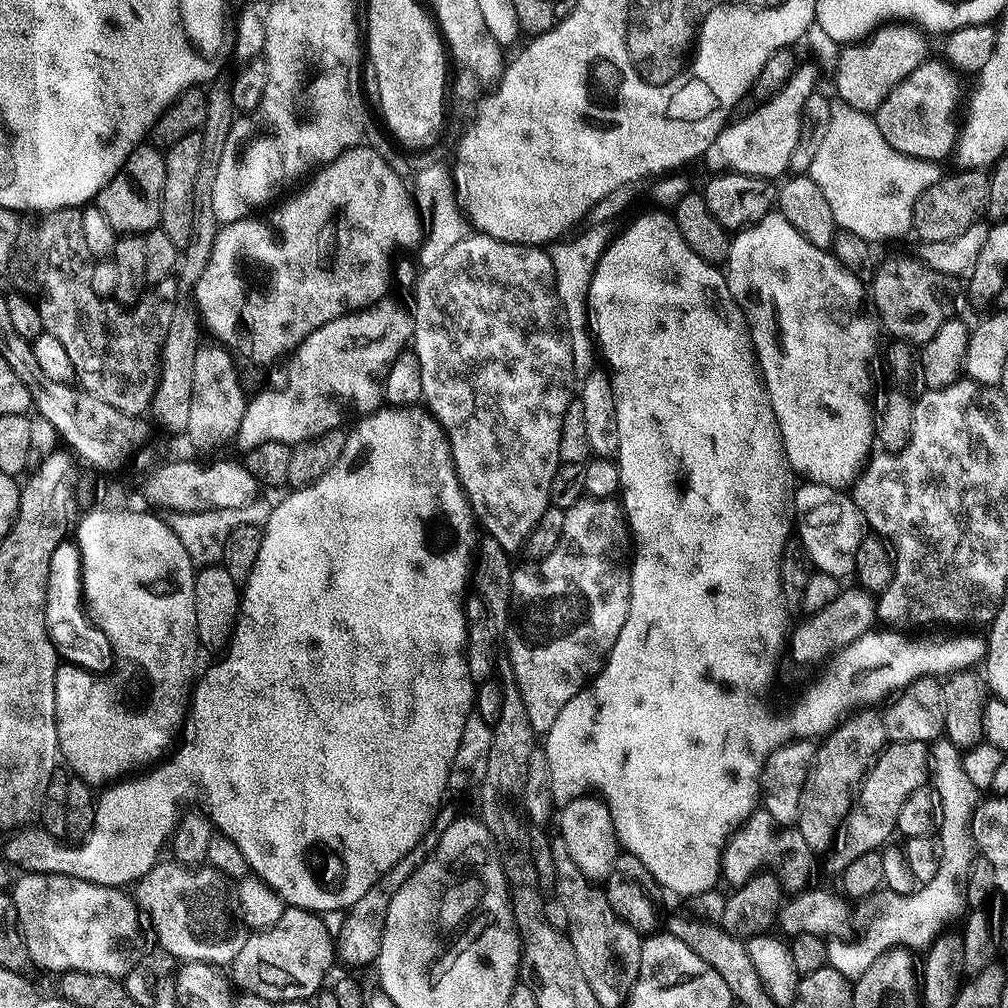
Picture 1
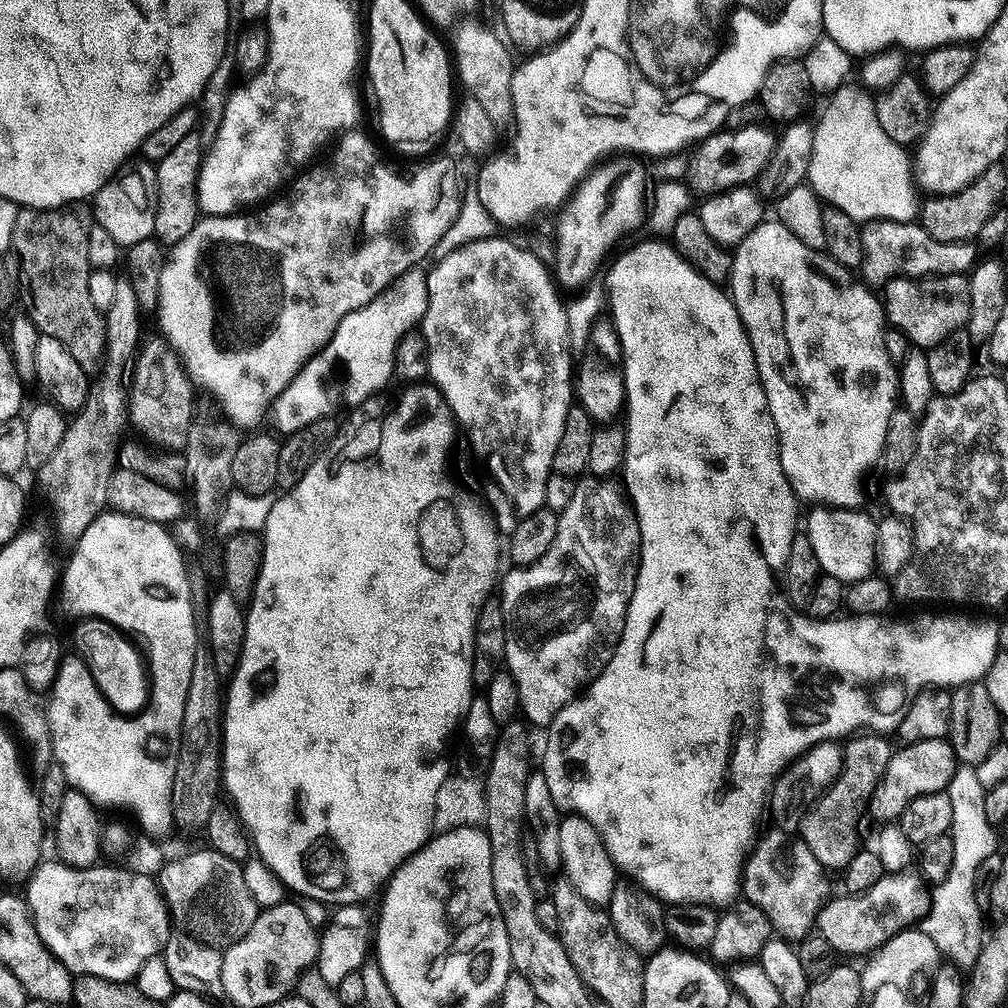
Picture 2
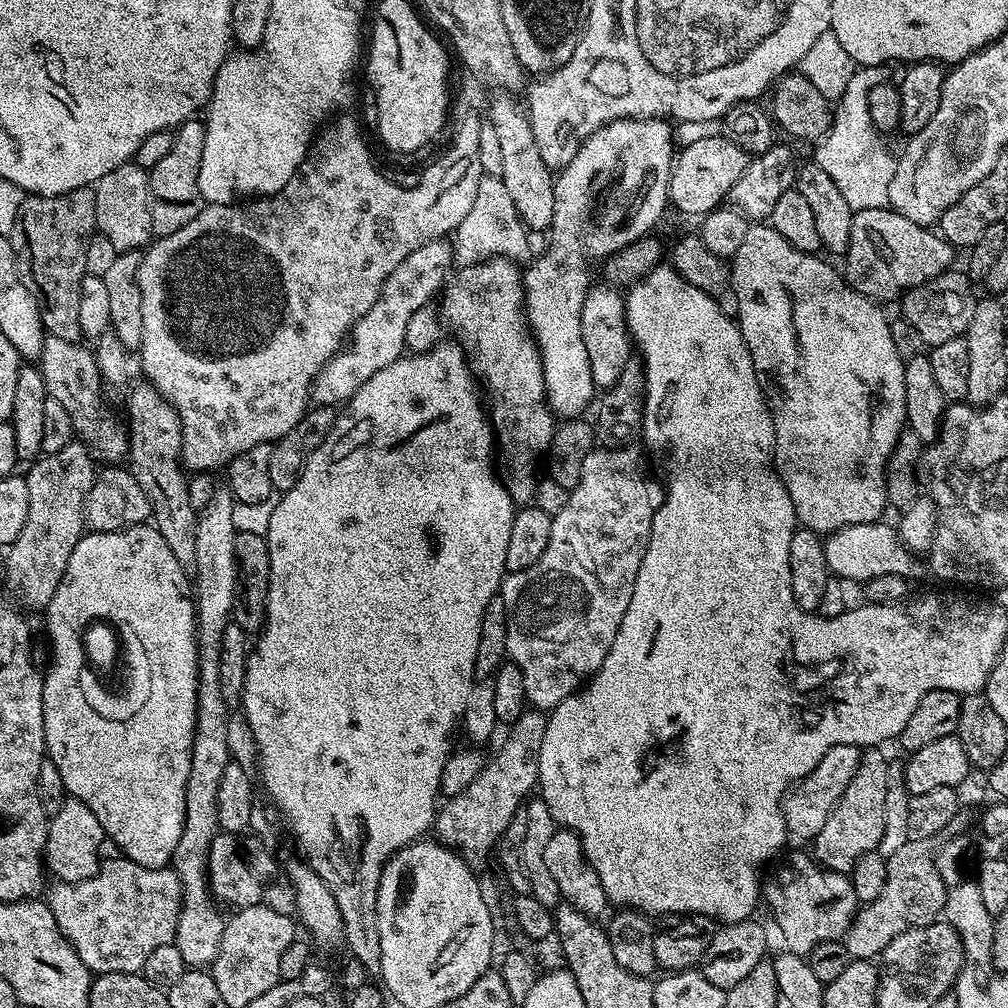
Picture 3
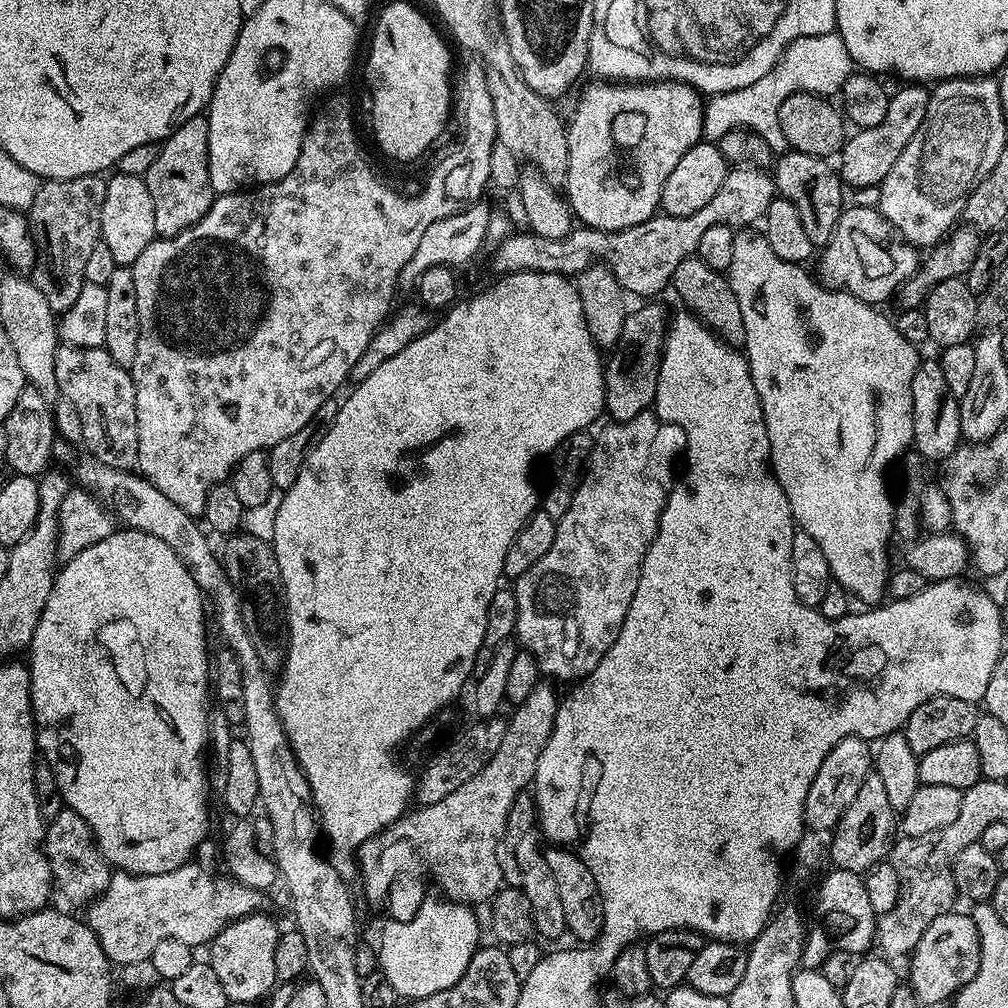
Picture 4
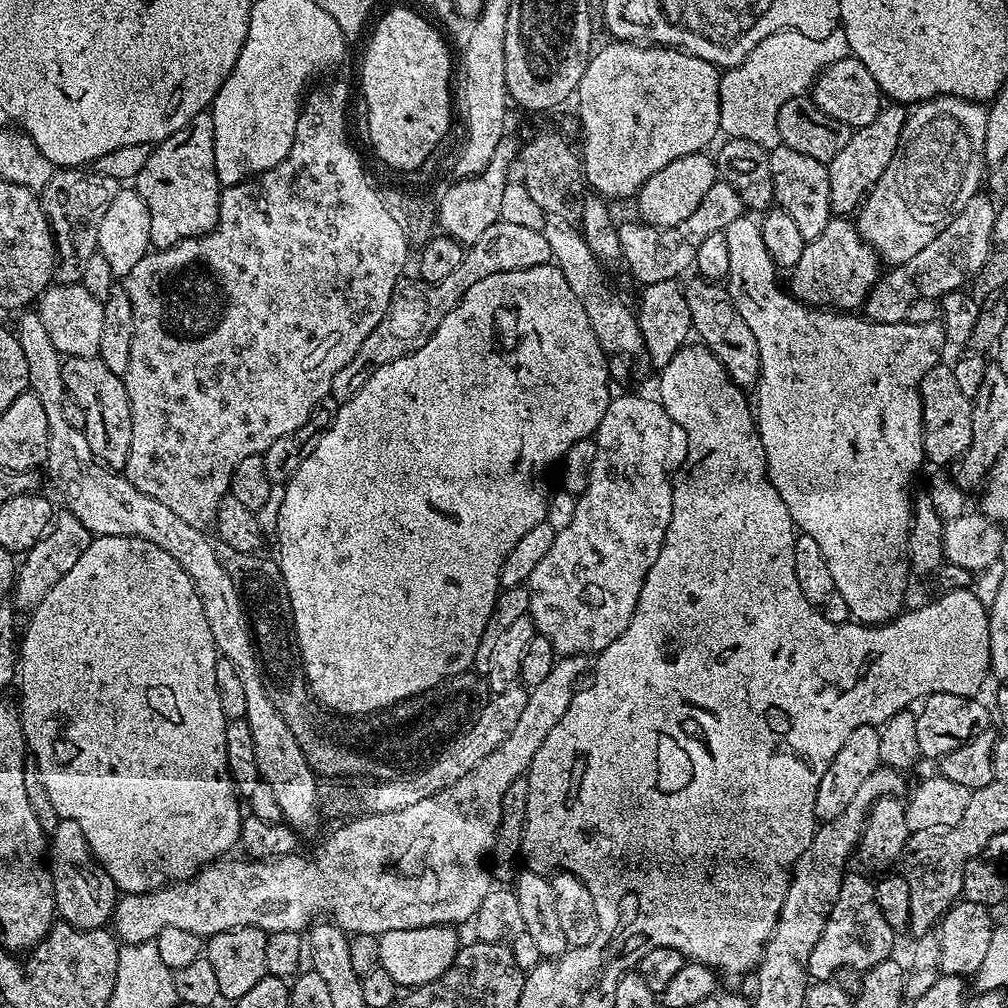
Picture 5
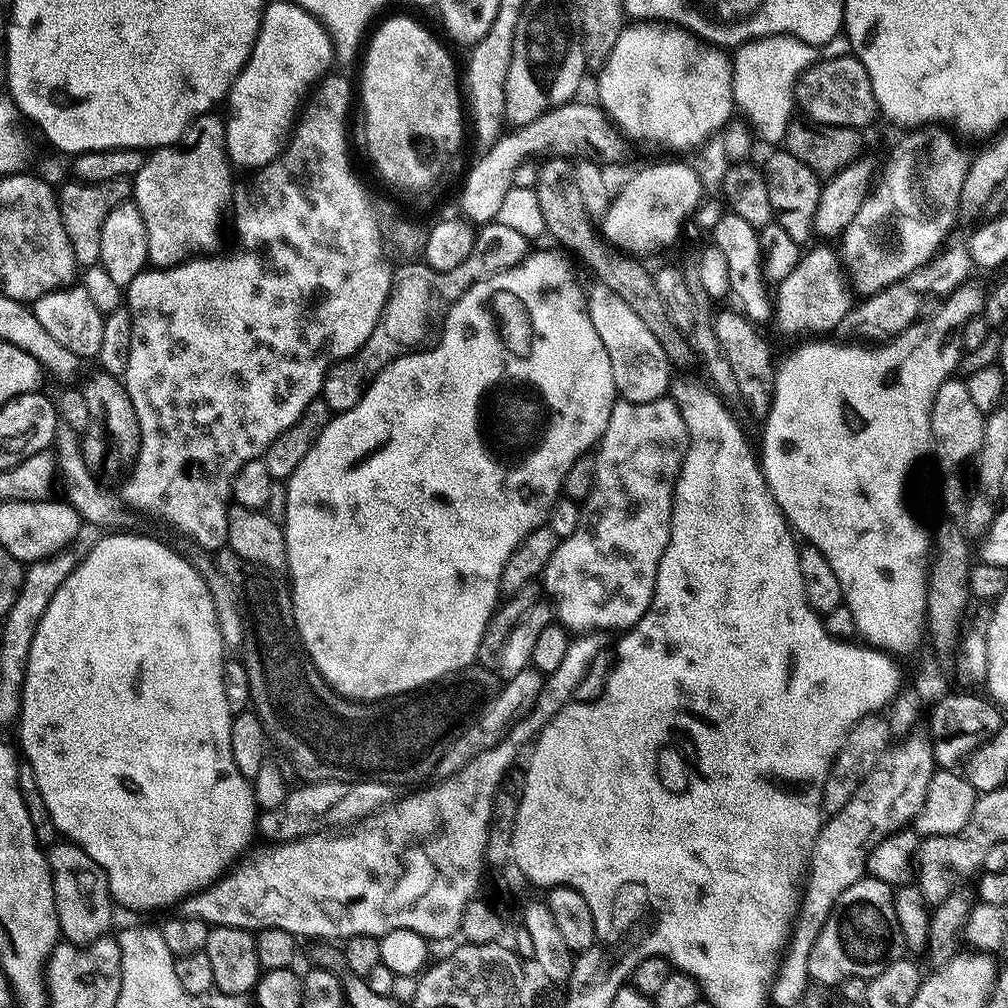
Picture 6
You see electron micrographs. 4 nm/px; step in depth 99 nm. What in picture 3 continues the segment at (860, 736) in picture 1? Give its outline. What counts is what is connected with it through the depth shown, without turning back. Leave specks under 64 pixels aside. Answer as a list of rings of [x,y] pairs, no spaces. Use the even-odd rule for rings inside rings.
[[[876,746],[861,751],[860,765],[854,778],[850,778],[850,786],[846,786],[846,794],[838,798],[830,818],[826,818],[826,826],[822,826],[822,830],[816,835],[815,859],[832,872],[851,873],[854,862],[858,862],[862,854],[879,849],[882,838],[882,809],[886,806],[890,763],[889,757],[884,757],[880,751]]]

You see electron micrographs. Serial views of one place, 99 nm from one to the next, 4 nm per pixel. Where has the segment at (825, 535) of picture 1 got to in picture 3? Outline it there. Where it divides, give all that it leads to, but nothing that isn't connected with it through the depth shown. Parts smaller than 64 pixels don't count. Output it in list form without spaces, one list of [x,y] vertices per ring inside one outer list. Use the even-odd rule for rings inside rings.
[[[885,522],[874,524],[851,524],[831,533],[824,540],[828,571],[845,582],[861,580],[867,582],[882,574],[896,574],[912,578],[916,572],[917,557],[905,548],[900,533]]]

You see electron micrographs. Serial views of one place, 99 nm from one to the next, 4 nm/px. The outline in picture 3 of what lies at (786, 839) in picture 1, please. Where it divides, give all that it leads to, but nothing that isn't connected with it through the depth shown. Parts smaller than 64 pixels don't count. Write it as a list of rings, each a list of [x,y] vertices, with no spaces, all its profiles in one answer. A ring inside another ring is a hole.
[[[792,852],[786,856],[775,865],[776,873],[763,881],[762,900],[772,907],[776,928],[784,939],[783,947],[806,958],[814,946],[843,940],[848,935],[848,927],[858,911],[858,901],[852,881],[845,873],[832,872],[821,866],[809,853],[809,857],[804,852]]]

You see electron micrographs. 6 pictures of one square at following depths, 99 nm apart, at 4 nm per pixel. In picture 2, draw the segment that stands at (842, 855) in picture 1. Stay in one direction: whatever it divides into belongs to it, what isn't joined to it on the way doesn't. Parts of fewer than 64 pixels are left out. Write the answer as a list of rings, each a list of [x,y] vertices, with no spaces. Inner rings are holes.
[[[947,739],[922,740],[905,743],[893,751],[890,762],[868,801],[867,811],[876,822],[892,822],[900,817],[902,810],[914,798],[922,794],[934,794],[947,789],[950,778],[954,778],[958,761],[951,743]]]

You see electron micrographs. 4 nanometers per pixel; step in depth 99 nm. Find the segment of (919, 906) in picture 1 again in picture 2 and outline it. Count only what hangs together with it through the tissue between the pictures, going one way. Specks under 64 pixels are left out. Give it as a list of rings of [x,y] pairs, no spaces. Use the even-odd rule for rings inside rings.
[[[960,764],[954,778],[950,778],[946,791],[954,813],[950,833],[954,842],[954,862],[943,882],[931,889],[932,905],[918,928],[938,946],[941,957],[947,958],[961,970],[971,970],[986,939],[980,904],[976,901],[976,880],[980,876],[982,858],[990,858],[990,854],[998,851],[997,829],[986,818],[986,789],[973,765]]]

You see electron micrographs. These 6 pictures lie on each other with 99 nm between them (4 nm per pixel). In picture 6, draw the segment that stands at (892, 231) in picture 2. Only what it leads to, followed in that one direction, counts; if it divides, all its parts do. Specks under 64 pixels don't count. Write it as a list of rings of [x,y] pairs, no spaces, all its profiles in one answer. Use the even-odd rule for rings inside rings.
[[[828,248],[814,249],[812,257],[808,257],[808,254],[801,255],[796,271],[775,289],[774,304],[776,328],[784,336],[820,338],[828,334],[824,332],[835,333],[842,318],[854,305],[850,286],[842,275],[842,261],[839,255]]]

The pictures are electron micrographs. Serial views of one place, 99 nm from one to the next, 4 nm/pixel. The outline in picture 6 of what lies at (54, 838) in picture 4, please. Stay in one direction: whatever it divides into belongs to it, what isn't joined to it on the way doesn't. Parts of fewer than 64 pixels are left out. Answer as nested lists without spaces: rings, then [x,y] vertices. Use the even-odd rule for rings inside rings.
[[[57,842],[47,849],[48,864],[52,867],[54,906],[58,910],[61,937],[69,944],[92,944],[109,935],[114,901],[108,885],[108,875],[82,850],[71,842]]]

